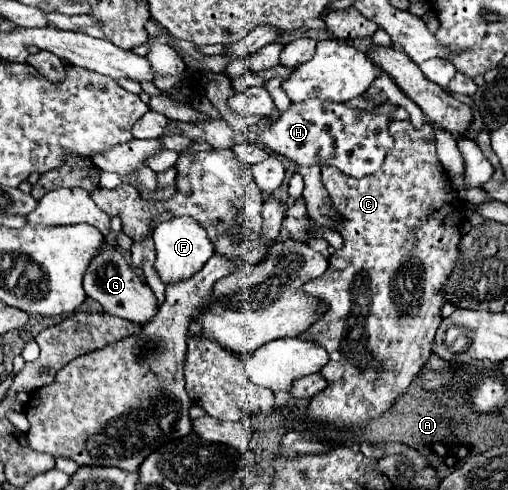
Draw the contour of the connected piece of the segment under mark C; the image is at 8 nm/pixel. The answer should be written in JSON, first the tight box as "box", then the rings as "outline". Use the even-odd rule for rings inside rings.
{"box":[299,120,465,426],"outline":[[[405,120],[391,122],[389,134],[395,138],[395,146],[387,152],[379,172],[355,180],[343,176],[337,168],[323,166],[321,170],[333,208],[343,216],[343,220],[337,222],[337,230],[345,244],[329,258],[327,272],[303,286],[307,294],[325,300],[329,312],[299,338],[323,346],[329,354],[329,364],[321,374],[327,376],[331,384],[319,396],[311,398],[307,416],[337,426],[355,426],[379,418],[423,370],[423,364],[433,354],[433,336],[441,324],[439,308],[445,304],[441,294],[443,284],[459,258],[457,246],[461,234],[457,226],[461,224],[459,216],[465,204],[451,188],[449,176],[437,158],[433,128],[423,124],[421,130],[415,130],[413,124]]]}

